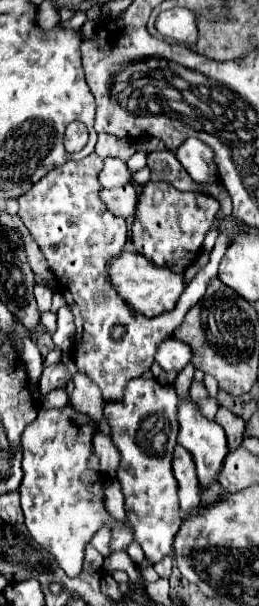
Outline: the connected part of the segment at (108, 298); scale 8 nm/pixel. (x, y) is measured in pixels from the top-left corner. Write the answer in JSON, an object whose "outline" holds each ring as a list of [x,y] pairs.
{"outline":[[[89,154],[79,162],[67,162],[51,170],[39,184],[31,186],[29,192],[19,196],[19,218],[29,228],[31,236],[39,244],[51,272],[55,272],[63,298],[75,316],[75,338],[73,338],[73,360],[79,372],[87,374],[103,394],[103,400],[119,400],[127,380],[141,376],[153,364],[155,346],[169,338],[183,322],[187,310],[205,294],[207,282],[217,276],[221,260],[211,258],[205,268],[185,288],[173,310],[155,318],[135,314],[119,302],[111,282],[107,282],[107,262],[123,250],[127,244],[125,218],[107,214],[103,202],[99,202],[99,170],[103,160],[97,154]]]}

